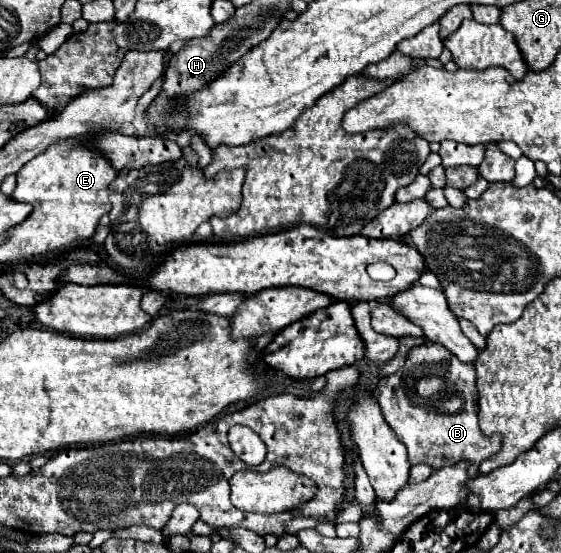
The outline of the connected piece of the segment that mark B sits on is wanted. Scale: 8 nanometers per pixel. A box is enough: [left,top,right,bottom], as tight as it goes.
[379,343,499,469]

